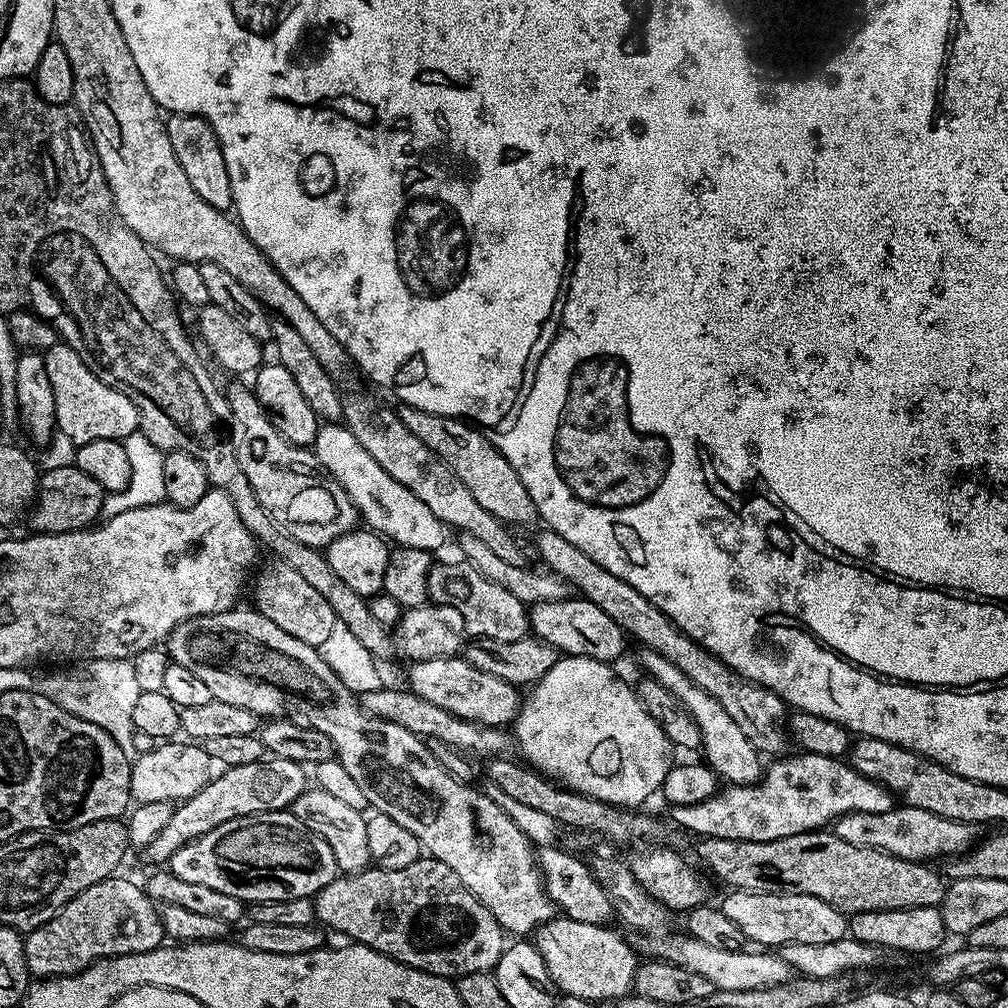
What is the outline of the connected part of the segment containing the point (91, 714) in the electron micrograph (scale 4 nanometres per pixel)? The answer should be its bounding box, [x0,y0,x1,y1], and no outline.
[48,659,141,753]

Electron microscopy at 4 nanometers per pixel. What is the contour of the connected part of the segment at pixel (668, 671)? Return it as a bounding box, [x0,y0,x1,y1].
[640,650,762,784]

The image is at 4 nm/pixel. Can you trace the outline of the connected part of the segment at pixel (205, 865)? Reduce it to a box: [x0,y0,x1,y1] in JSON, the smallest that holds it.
[170,810,338,904]

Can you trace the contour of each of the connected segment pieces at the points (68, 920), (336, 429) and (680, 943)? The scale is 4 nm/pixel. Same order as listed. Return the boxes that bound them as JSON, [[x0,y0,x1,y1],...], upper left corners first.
[[24,874,165,978],[310,423,446,553],[659,934,794,992]]

